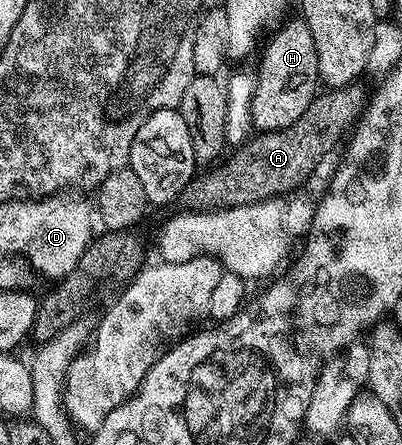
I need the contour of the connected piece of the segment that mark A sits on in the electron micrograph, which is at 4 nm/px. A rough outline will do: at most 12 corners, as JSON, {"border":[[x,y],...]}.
{"border":[[362,84],[323,89],[296,124],[195,173],[177,205],[286,196],[366,113]]}

